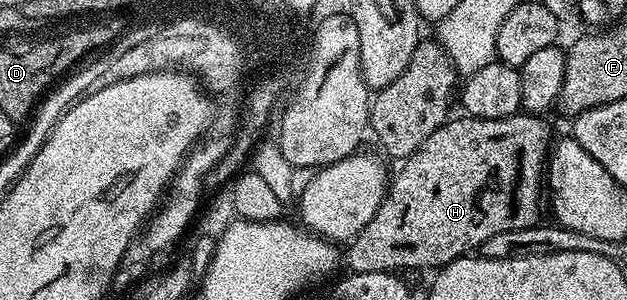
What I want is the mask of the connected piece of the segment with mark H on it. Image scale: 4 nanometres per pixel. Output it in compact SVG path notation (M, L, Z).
M518 111L503 119L479 119L468 115L460 116L454 116L435 131L431 131L431 135L427 135L427 139L423 139L419 148L410 157L404 158L400 162L401 170L394 177L392 174L385 190L385 198L381 200L379 211L375 211L371 223L367 223L367 227L363 227L363 231L359 231L359 235L348 242L346 249L349 250L346 253L344 250L344 264L346 261L352 272L391 273L402 271L401 269L430 269L430 271L436 271L442 265L450 265L455 259L480 250L481 244L487 239L491 239L491 235L499 235L499 231L511 231L519 227L531 227L538 224L537 204L541 201L541 189L543 193L543 166L546 164L547 154L551 148L549 125L544 121L546 118L524 111Z

